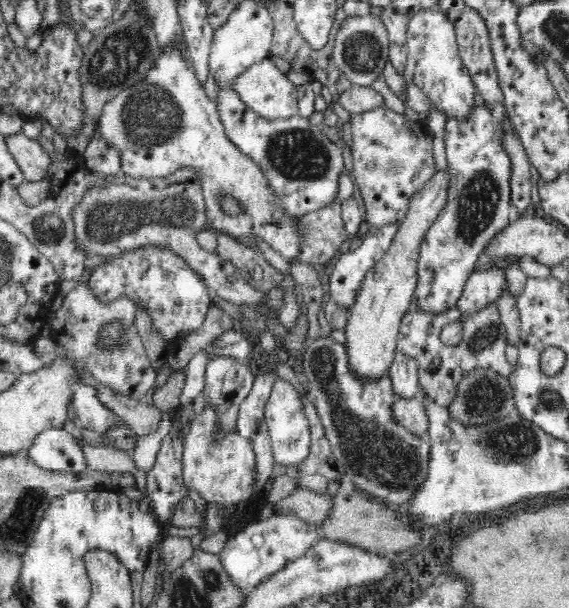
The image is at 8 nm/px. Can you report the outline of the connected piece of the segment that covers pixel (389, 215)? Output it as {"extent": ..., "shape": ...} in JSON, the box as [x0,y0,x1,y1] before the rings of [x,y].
{"extent":[351,101,437,228],"shape":[[[385,101],[381,106],[373,107],[373,110],[361,114],[352,113],[351,116],[352,172],[367,208],[367,220],[371,227],[377,228],[402,221],[408,214],[413,196],[437,171],[432,137],[426,132],[421,120],[417,122],[413,118],[406,118],[405,113],[397,113],[393,106],[386,106]]]}

